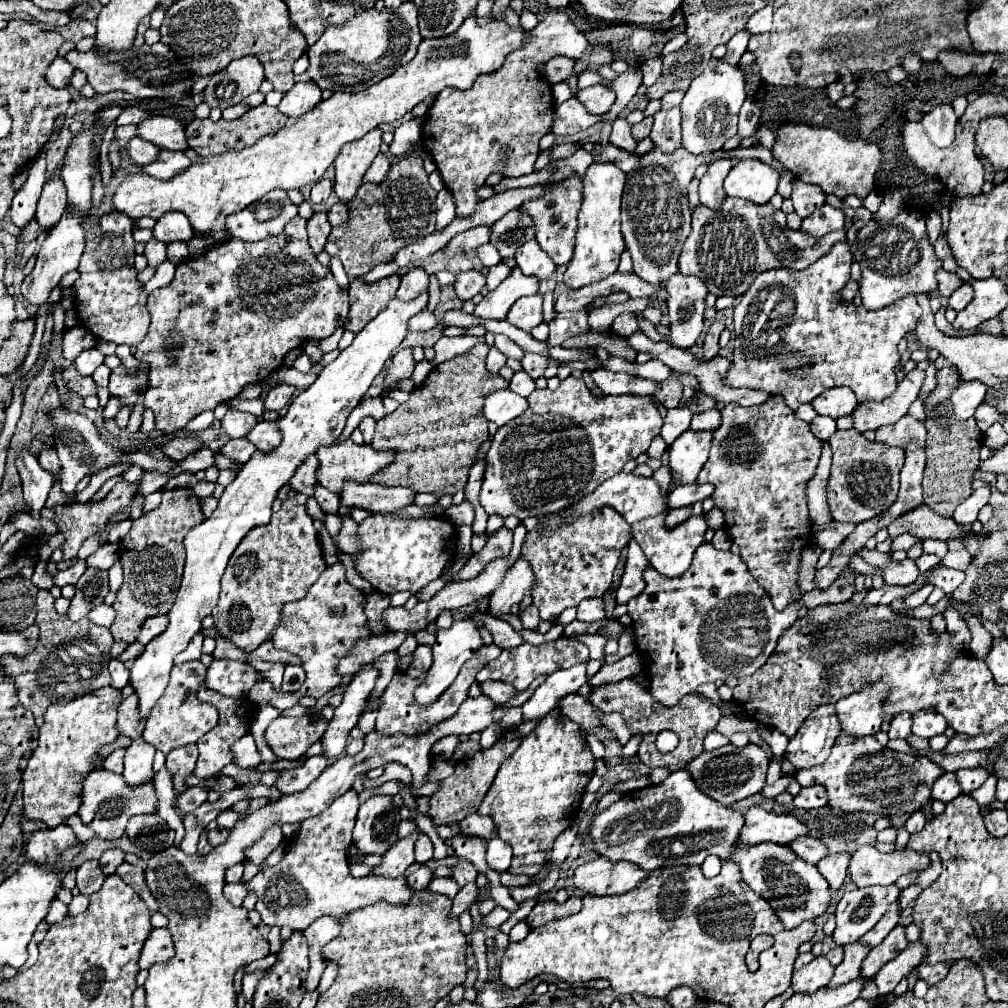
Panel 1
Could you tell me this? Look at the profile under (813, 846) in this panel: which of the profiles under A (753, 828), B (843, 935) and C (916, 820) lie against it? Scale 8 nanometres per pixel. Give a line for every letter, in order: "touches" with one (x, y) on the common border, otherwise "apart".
A: touches (798, 838)
B: apart
C: apart

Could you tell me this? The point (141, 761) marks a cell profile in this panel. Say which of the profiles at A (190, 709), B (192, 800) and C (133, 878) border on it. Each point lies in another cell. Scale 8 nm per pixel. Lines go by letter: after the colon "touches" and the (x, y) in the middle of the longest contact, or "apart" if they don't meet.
A: touches (148, 743)
B: apart
C: apart

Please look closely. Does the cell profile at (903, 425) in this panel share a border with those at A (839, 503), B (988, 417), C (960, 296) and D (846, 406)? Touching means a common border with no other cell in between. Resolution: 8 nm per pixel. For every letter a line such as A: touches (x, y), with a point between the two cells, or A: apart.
A: touches (889, 445)
B: apart
C: apart
D: apart

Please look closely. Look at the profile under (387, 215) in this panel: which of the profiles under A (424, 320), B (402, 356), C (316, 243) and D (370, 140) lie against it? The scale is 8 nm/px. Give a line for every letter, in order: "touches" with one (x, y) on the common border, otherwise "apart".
A: apart
B: apart
C: touches (327, 239)
D: touches (356, 194)

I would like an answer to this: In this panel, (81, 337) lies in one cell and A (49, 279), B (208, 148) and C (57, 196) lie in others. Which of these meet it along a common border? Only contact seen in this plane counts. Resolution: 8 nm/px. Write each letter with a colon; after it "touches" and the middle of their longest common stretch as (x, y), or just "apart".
A: apart
B: apart
C: apart

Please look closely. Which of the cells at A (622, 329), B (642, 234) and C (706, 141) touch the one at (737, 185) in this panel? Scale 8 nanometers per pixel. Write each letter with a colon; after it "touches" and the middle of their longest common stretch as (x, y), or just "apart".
A: apart
B: touches (762, 162)
C: apart

